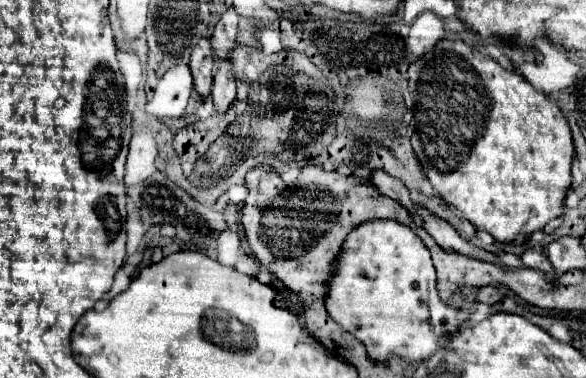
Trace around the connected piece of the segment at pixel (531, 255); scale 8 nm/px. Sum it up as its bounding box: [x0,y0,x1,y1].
[521,248,555,276]

